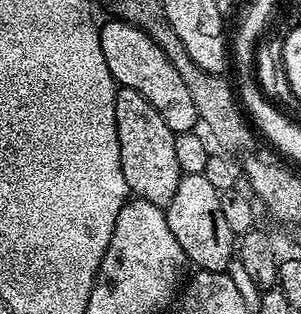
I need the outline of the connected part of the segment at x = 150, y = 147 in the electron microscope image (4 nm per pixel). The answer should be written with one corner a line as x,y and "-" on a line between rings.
127,90
117,91
116,94
116,125
118,126
118,146
122,158
122,170
126,174
126,186
133,197
154,202
161,206
167,206
174,190
178,190
178,182
181,178
181,170
178,166
178,158
172,148
174,134
170,126
164,124
164,119
156,115
154,106
142,98
142,94

